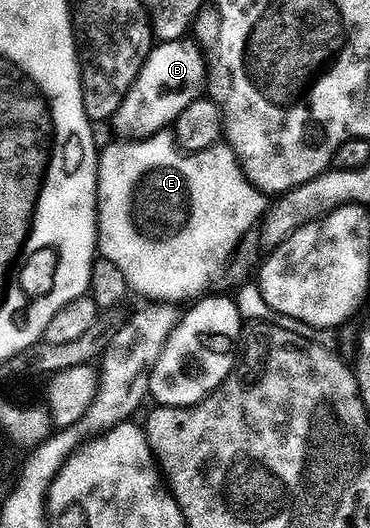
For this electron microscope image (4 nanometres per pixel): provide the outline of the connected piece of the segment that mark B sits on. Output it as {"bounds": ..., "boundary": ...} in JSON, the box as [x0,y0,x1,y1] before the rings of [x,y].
{"bounds":[113,40,208,140],"boundary":[[[162,40],[151,49],[146,57],[144,68],[136,80],[136,84],[128,92],[124,104],[114,115],[113,125],[118,125],[121,135],[131,136],[141,140],[152,134],[163,133],[167,128],[173,127],[185,110],[198,99],[201,99],[208,90],[208,54],[201,50],[194,42],[174,42],[175,40]]]}

